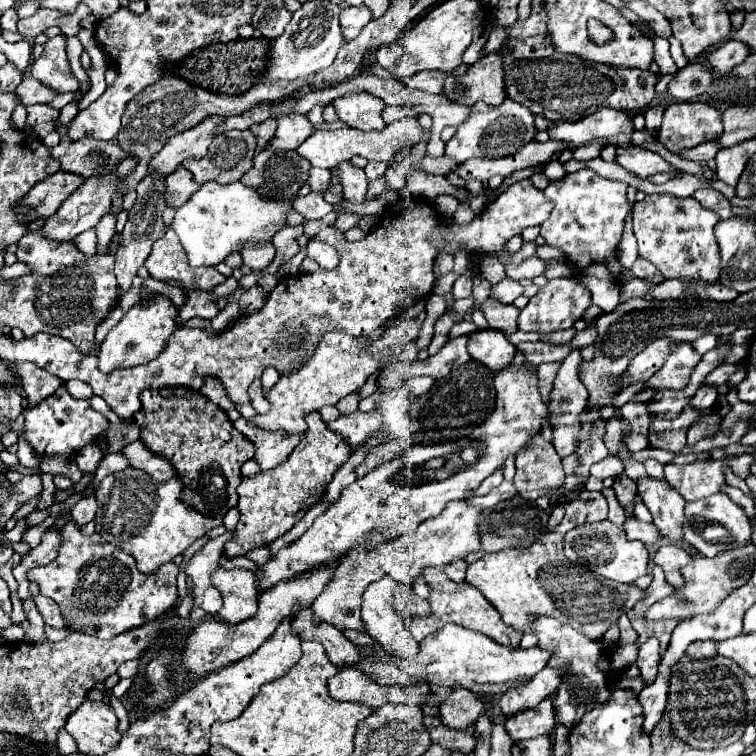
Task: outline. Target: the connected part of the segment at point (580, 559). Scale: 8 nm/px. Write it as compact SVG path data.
M611 521L587 523L571 529L565 535L563 549L569 561L587 565L593 573L619 583L635 583L639 577L647 575L649 571L649 553L645 545L641 541L629 541L627 537L623 537L623 531Z

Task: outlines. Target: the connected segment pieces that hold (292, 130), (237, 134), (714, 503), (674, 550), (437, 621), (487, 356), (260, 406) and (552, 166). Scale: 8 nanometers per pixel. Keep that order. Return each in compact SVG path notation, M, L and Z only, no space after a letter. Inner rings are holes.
M295 113L279 117L277 123L279 123L279 127L277 127L279 133L269 143L269 147L277 149L277 151L289 151L289 149L299 147L303 143L303 139L307 139L315 131L307 117L295 115Z
M231 131L217 135L209 145L209 155L199 161L185 161L185 169L193 173L193 179L203 185L207 181L219 181L221 185L239 181L253 165L255 137L251 131Z
M715 493L711 497L707 497L707 499L699 499L695 503L687 503L685 505L685 527L683 527L683 531L685 531L685 541L689 545L693 545L705 557L717 557L721 551L745 547L751 541L751 523L747 519L747 515L725 493ZM709 525L721 525L721 527L725 527L727 533L729 533L729 539L727 541L707 541L703 537L703 531Z
M663 545L663 547L657 551L657 555L653 557L653 561L655 561L655 565L663 567L667 581L669 581L675 589L683 587L681 567L685 567L685 565L691 561L691 555L689 555L683 547L679 547L679 545Z
M459 583L459 589L455 593L441 593L441 591L433 591L431 589L429 605L431 605L431 617L411 617L411 621L407 621L413 639L419 641L419 643L425 637L433 635L435 631L439 631L445 623L455 623L455 625L461 625L465 629L479 631L479 633L487 635L489 639L497 641L499 645L507 645L507 647L513 647L513 649L517 649L519 643L521 643L521 637L523 635L521 633L515 633L515 629L509 629L509 625L503 625L497 609L491 607L487 603L487 599L475 587L471 587L467 583Z
M493 329L473 333L467 349L469 349L469 355L473 361L477 361L493 371L501 371L501 369L509 367L509 363L513 361L515 353L517 353L515 345L511 345L501 331L493 331Z
M255 379L251 385L249 385L249 399L251 399L251 405L257 413L267 413L269 411L269 403L265 401L265 395L263 395L263 387L261 387L261 379Z
M551 161L551 163L545 167L545 175L547 175L551 181L561 181L561 179L567 175L567 171L563 169L563 165L561 165L559 161Z

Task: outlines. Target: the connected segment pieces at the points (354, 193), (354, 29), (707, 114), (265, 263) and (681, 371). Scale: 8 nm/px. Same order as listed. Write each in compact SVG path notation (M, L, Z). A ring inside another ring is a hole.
M351 161L339 163L335 167L335 171L337 171L337 177L339 177L341 187L343 187L343 197L347 201L353 201L353 203L365 201L365 191L367 191L365 171L355 167Z
M365 5L345 9L339 15L339 25L341 25L341 31L343 31L343 39L345 41L355 39L369 21L371 21L371 11Z
M671 101L667 107L669 115L663 115L659 143L663 143L671 153L679 153L679 149L683 151L711 141L715 133L721 131L721 115L707 103Z
M273 245L255 247L255 249L243 249L243 253L241 253L243 263L247 267L251 267L251 271L263 271L265 267L269 267L271 261L273 261L273 255L275 255Z
M689 343L677 345L667 357L665 365L647 381L647 387L655 387L657 391L683 389L689 383L691 371L699 359L701 355Z

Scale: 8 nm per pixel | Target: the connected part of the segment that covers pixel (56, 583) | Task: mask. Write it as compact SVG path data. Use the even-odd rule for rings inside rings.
M71 521L63 527L63 543L55 561L43 567L35 567L27 573L29 581L39 585L41 595L53 599L63 619L83 633L99 639L111 639L129 629L141 627L173 607L177 599L177 575L179 567L167 563L153 575L145 575L137 569L135 559L123 553L119 547L99 543L99 535L85 537L81 529Z

